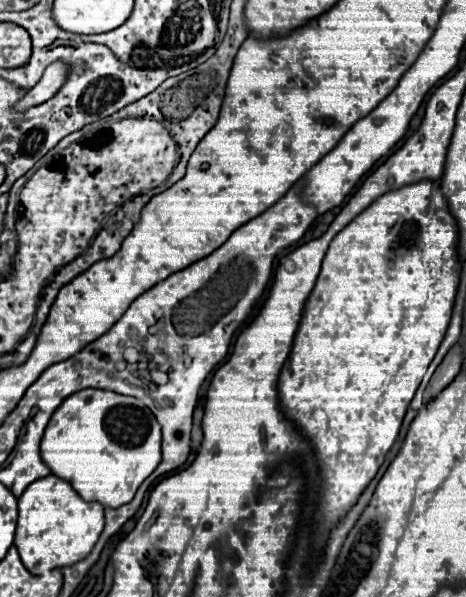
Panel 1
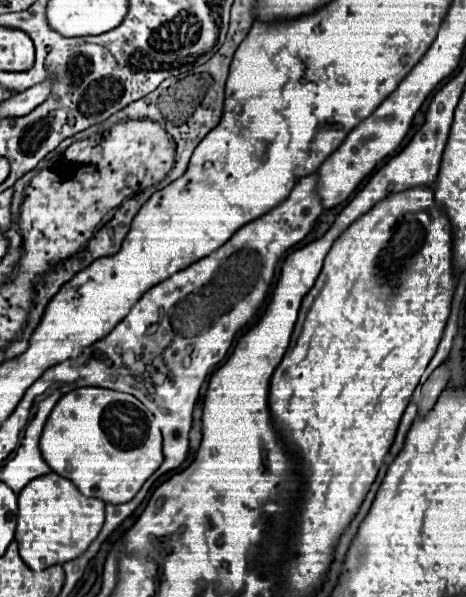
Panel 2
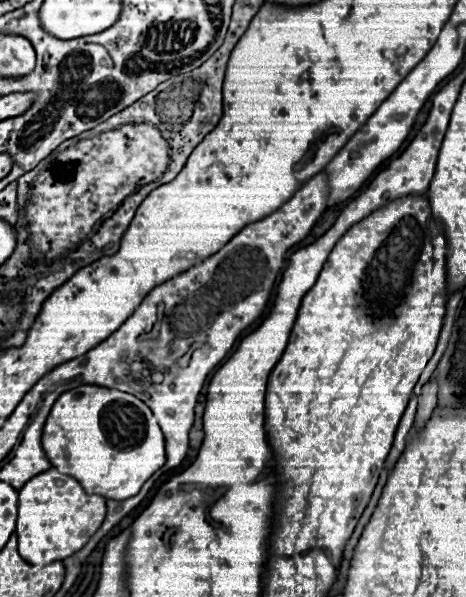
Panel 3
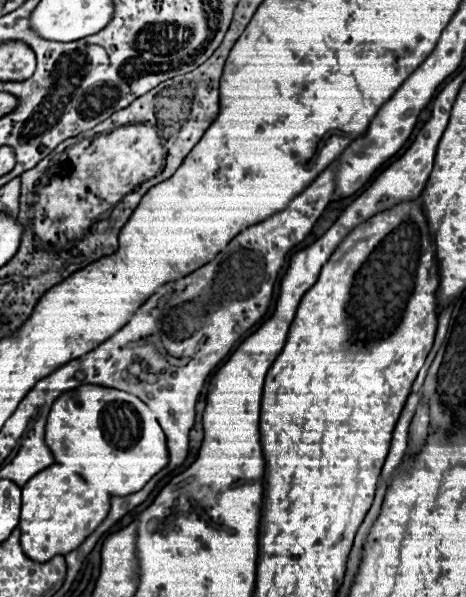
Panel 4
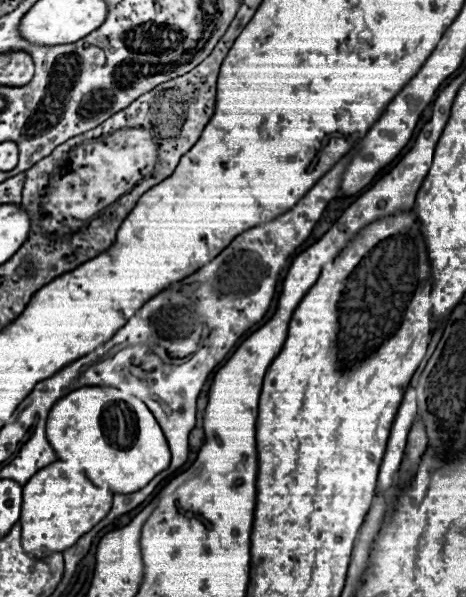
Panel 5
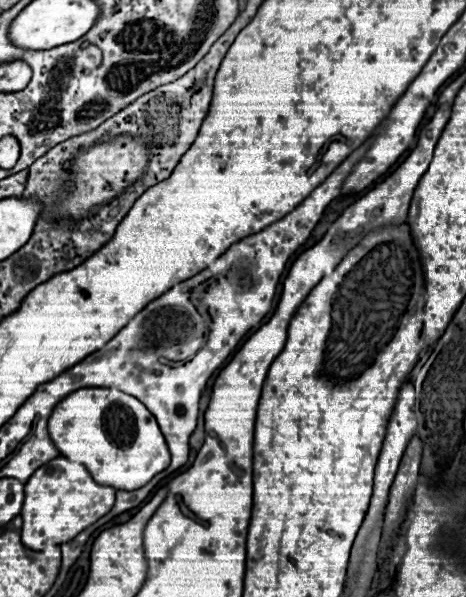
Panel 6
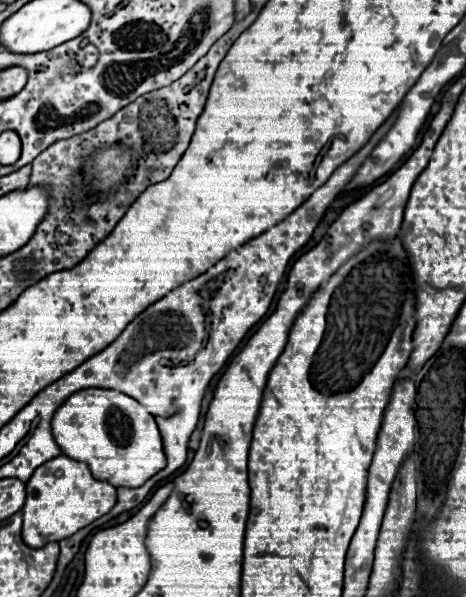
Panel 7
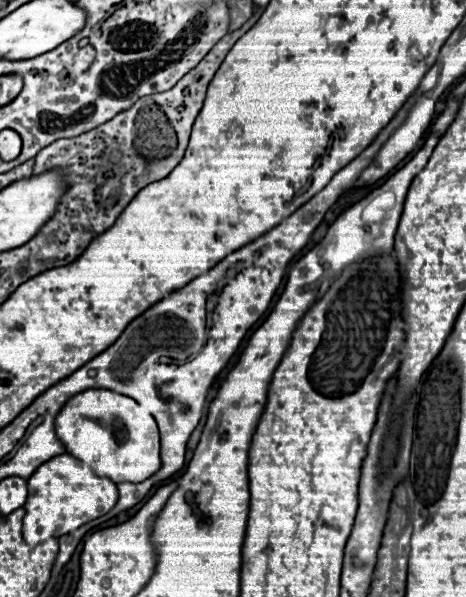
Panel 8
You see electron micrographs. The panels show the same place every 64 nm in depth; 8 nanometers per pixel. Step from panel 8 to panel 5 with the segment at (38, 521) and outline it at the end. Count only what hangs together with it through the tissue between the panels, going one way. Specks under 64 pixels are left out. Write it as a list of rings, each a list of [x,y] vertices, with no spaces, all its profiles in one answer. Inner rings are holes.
[[[56,460],[42,470],[38,470],[24,484],[24,500],[22,500],[22,548],[42,558],[48,552],[64,550],[68,544],[74,544],[84,532],[88,532],[94,524],[98,524],[112,508],[112,492],[94,486],[88,476],[80,470],[68,470],[66,462]]]

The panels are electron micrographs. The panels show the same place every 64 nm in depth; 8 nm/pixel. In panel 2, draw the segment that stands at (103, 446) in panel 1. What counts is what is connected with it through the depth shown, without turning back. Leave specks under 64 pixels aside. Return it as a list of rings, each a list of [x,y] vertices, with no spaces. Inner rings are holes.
[[[94,386],[76,388],[56,402],[44,424],[40,448],[52,472],[60,472],[60,476],[68,476],[68,480],[72,480],[84,496],[96,496],[110,504],[112,502],[124,504],[132,500],[136,492],[142,488],[142,484],[158,470],[158,466],[164,460],[162,434],[152,412],[132,394],[124,394],[108,388],[94,388]]]

